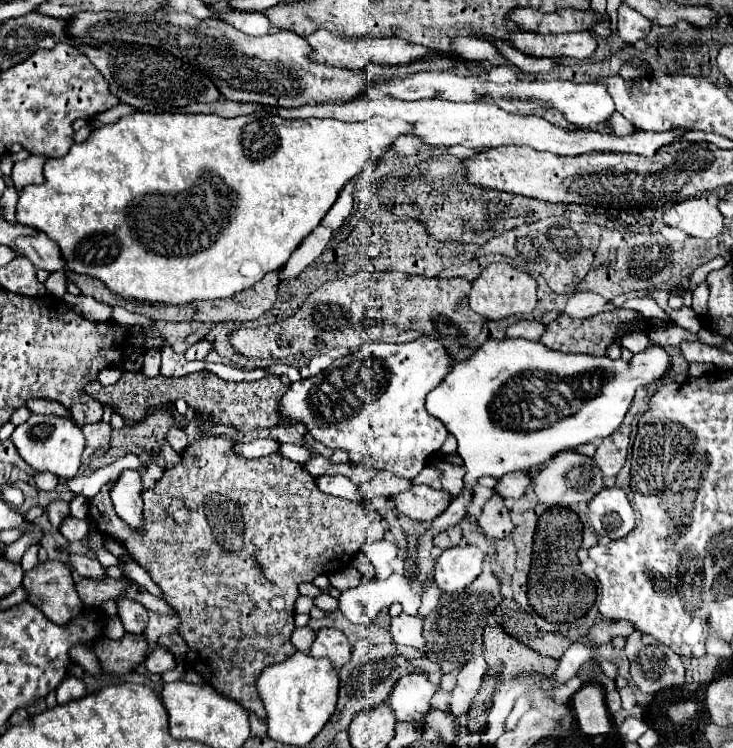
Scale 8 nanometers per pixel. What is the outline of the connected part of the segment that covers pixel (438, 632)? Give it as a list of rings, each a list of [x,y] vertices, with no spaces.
[[[483,571],[471,587],[457,591],[457,593],[445,593],[439,601],[439,605],[425,617],[423,635],[427,639],[429,657],[433,661],[449,665],[449,671],[465,665],[471,657],[481,655],[483,649],[483,629],[487,625],[487,619],[491,611],[503,601],[501,595],[501,581],[499,575],[493,571]]]

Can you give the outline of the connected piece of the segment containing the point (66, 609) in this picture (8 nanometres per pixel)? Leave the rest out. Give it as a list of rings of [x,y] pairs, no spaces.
[[[43,561],[35,569],[27,571],[23,577],[23,587],[29,593],[29,601],[35,603],[51,621],[63,623],[71,619],[71,615],[79,615],[79,607],[83,607],[77,591],[75,591],[75,581],[71,577],[71,569],[61,563],[61,561]]]

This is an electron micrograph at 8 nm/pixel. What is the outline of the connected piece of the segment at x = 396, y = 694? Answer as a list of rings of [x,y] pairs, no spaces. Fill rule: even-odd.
[[[407,673],[397,679],[393,691],[389,693],[389,707],[393,709],[397,721],[415,721],[431,709],[431,697],[435,685],[425,673]]]

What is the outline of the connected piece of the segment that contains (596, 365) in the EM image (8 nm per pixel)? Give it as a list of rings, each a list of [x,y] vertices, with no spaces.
[[[523,337],[515,339],[487,339],[481,347],[473,351],[471,357],[455,363],[451,369],[451,375],[439,383],[429,395],[427,395],[427,411],[435,415],[437,419],[445,421],[445,427],[449,427],[449,433],[457,439],[457,453],[463,459],[465,465],[465,487],[458,497],[451,501],[451,505],[443,511],[441,517],[437,517],[431,525],[431,529],[425,533],[425,537],[419,543],[417,559],[421,573],[417,575],[417,581],[423,583],[425,579],[431,579],[433,575],[433,561],[429,555],[429,549],[433,547],[433,537],[441,529],[449,529],[457,525],[466,515],[466,508],[473,501],[473,487],[477,485],[479,477],[495,477],[501,479],[505,473],[519,471],[519,469],[531,469],[547,461],[551,455],[555,455],[561,449],[577,447],[589,441],[601,441],[615,433],[619,425],[623,423],[623,417],[635,397],[635,391],[643,385],[651,385],[671,369],[671,357],[661,347],[647,347],[641,353],[633,355],[631,363],[625,363],[623,359],[609,359],[609,357],[593,357],[593,355],[565,355],[559,351],[549,349],[541,341],[531,341]]]

